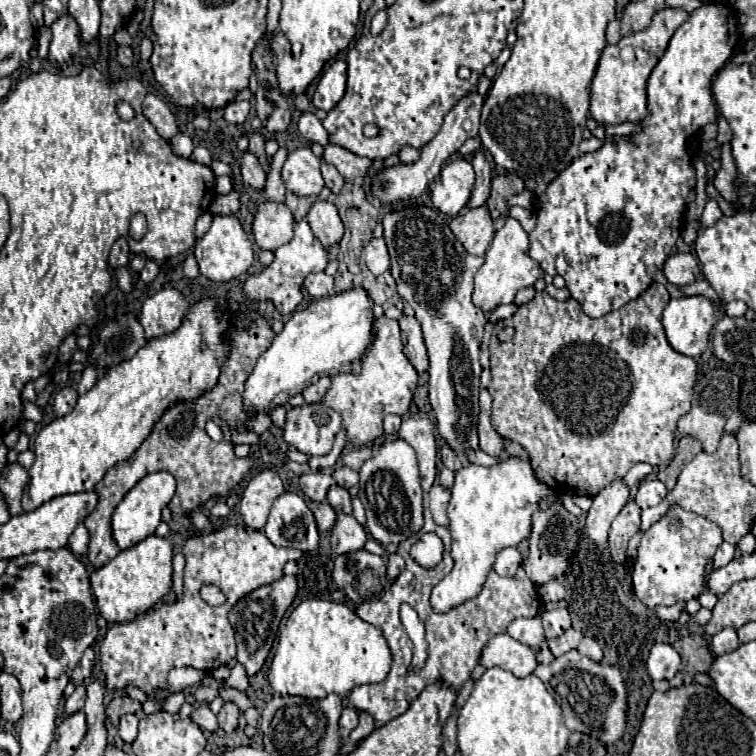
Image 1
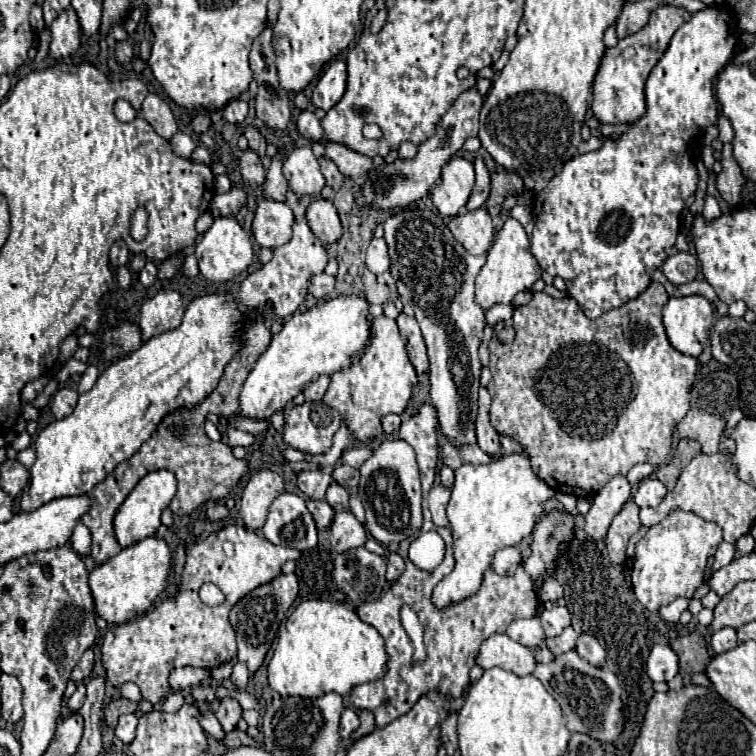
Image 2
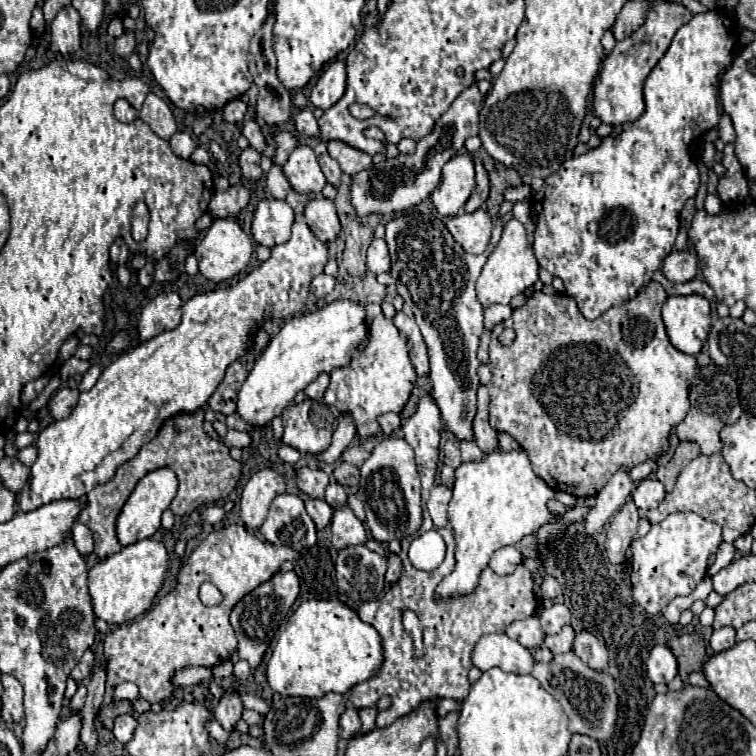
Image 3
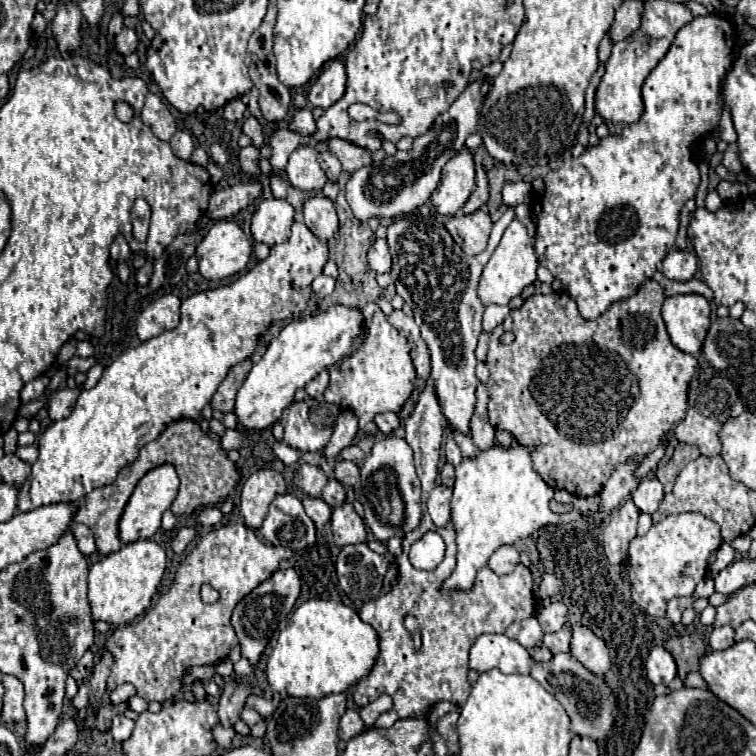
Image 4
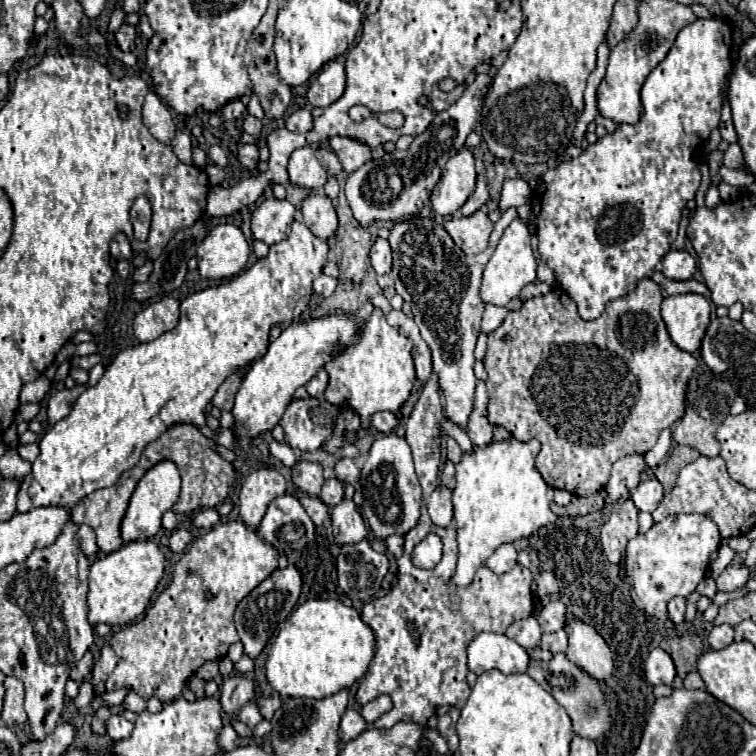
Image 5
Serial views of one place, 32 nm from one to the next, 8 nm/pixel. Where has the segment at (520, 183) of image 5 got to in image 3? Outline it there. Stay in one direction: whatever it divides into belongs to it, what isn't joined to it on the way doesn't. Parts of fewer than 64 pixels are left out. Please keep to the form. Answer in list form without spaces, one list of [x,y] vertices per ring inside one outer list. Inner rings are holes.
[[[522,184],[518,188],[508,188],[506,194],[504,194],[504,198],[512,200],[512,202],[528,202],[530,200],[530,192],[532,192],[532,188],[526,186],[526,184]]]

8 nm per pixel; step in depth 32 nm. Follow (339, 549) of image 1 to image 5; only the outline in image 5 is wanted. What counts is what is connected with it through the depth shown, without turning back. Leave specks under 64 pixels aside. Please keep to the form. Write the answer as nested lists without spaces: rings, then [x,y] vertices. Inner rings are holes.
[[[342,500],[338,506],[332,508],[332,530],[334,530],[334,542],[354,544],[366,538],[366,524],[364,518],[358,514],[356,504],[352,500]]]

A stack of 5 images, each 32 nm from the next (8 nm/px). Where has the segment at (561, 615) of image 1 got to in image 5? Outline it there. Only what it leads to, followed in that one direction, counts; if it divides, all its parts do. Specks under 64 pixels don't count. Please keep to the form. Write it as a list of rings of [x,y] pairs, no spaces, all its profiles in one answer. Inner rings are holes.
[[[552,600],[538,612],[536,618],[542,626],[542,632],[556,632],[566,624],[566,606],[560,600]]]

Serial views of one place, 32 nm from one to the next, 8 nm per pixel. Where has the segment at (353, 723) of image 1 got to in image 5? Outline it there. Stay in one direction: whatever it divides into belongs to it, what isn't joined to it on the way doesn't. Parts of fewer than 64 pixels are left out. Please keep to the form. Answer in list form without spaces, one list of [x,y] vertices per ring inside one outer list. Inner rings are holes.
[[[348,708],[346,714],[342,716],[342,722],[340,722],[340,740],[350,742],[358,734],[362,734],[364,730],[366,730],[366,722],[360,716],[360,712],[354,710],[354,708]]]

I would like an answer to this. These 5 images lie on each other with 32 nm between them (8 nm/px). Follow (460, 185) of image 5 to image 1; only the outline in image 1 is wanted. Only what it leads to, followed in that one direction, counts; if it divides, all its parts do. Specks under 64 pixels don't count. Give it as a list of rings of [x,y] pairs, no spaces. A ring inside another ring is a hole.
[[[454,158],[442,168],[440,180],[434,180],[430,186],[432,204],[440,212],[456,216],[468,204],[472,188],[474,188],[472,164],[464,158]]]

